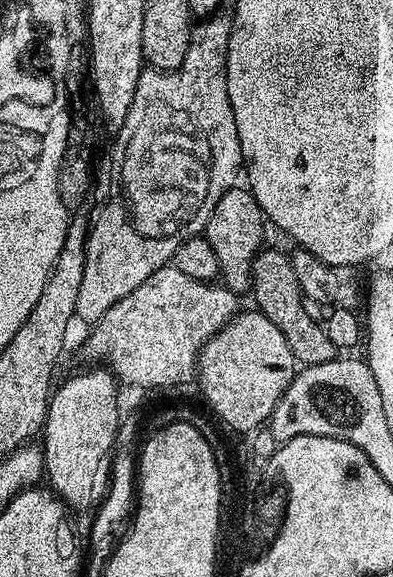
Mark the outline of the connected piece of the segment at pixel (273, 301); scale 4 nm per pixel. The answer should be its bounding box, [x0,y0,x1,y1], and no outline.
[251,248,339,367]

